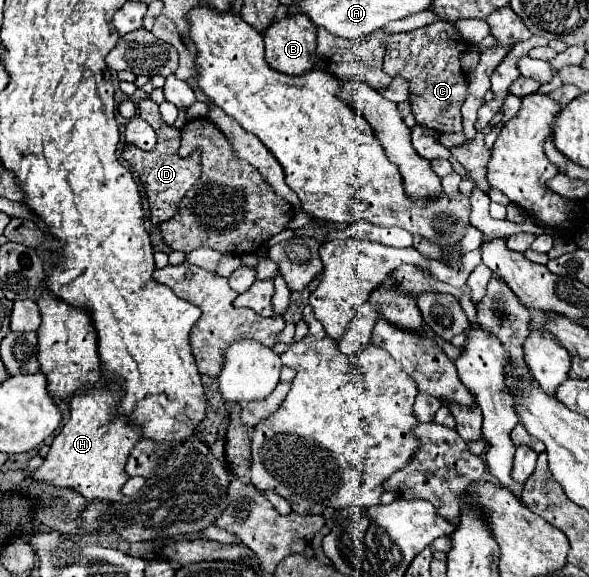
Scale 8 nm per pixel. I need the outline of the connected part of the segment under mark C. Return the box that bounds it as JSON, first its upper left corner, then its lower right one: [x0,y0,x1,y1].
[383,21,467,131]

